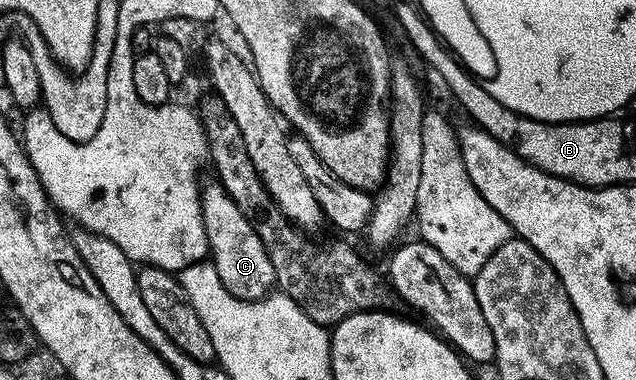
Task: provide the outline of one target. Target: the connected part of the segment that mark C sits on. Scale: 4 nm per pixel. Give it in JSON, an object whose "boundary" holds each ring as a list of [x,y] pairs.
{"boundary":[[[213,183],[202,189],[202,214],[208,257],[219,273],[220,283],[236,299],[254,301],[266,297],[276,285],[272,261],[252,223],[223,185]]]}

